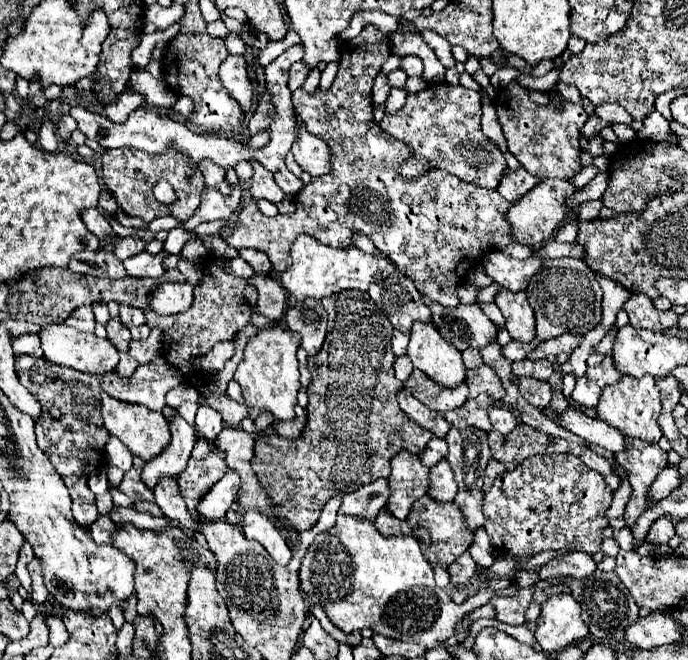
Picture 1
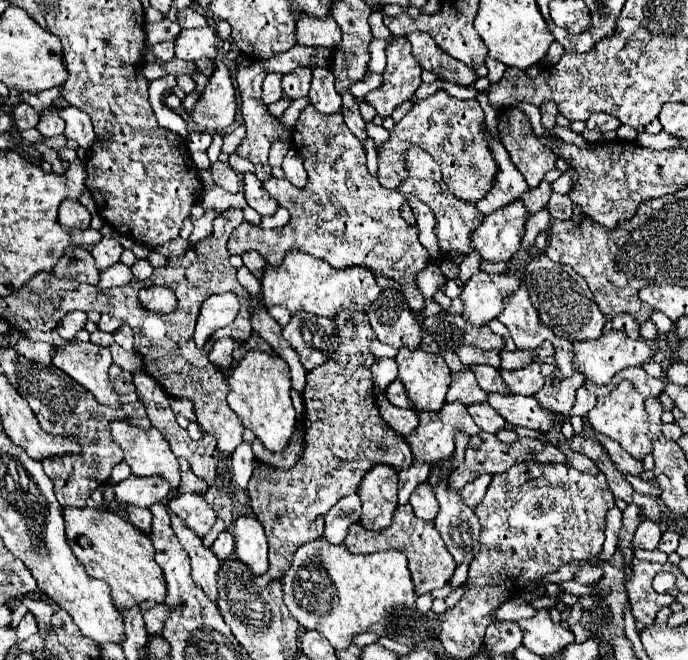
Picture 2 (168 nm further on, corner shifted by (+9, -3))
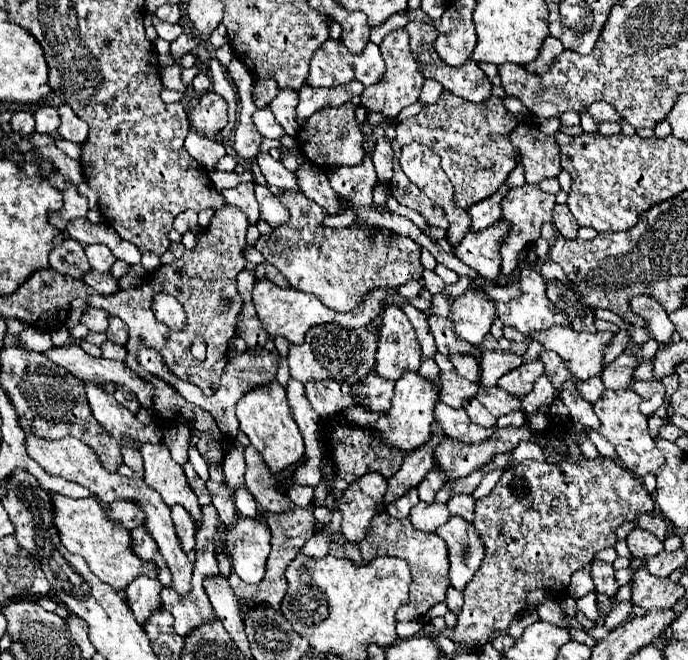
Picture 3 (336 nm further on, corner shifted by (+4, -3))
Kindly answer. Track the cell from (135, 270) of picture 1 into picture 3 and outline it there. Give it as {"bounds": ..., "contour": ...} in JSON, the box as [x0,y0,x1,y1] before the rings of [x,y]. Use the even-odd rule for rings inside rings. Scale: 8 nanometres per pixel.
{"bounds":[81,271,119,295],"contour":[[[89,271],[81,277],[89,287],[93,287],[95,291],[99,291],[101,295],[111,295],[119,289],[117,285],[117,279],[113,279],[109,273],[95,273],[95,271]]]}

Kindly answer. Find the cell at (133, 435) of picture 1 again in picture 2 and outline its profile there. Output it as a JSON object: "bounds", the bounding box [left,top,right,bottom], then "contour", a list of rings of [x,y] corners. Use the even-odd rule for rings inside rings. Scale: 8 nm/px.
{"bounds":[110,419,178,497],"contour":[[[120,419],[120,421],[110,421],[110,433],[112,439],[120,445],[120,449],[124,451],[124,461],[132,467],[132,473],[138,477],[148,477],[148,475],[162,475],[166,481],[170,481],[172,485],[172,497],[176,497],[176,489],[178,489],[178,459],[172,453],[168,441],[162,437],[162,433],[154,427],[150,427],[148,431],[142,427],[134,427],[128,421]]]}

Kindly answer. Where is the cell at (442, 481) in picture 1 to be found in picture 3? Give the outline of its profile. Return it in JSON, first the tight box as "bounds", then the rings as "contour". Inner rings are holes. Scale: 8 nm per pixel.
{"bounds":[409,501,449,533],"contour":[[[419,501],[413,509],[411,509],[411,517],[409,521],[415,525],[415,529],[423,531],[423,533],[435,533],[439,525],[443,525],[449,519],[449,509],[447,505],[439,505],[439,503],[423,503]]]}

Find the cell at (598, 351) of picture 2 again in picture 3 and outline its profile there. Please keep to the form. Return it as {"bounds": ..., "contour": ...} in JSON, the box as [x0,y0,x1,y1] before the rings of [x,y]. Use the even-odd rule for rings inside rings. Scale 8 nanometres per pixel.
{"bounds":[527,325,613,381],"contour":[[[555,325],[547,331],[529,333],[527,337],[539,341],[549,351],[555,351],[565,361],[573,377],[579,381],[587,381],[603,373],[601,355],[605,345],[609,345],[613,339],[613,335],[607,331],[587,333],[561,325]]]}

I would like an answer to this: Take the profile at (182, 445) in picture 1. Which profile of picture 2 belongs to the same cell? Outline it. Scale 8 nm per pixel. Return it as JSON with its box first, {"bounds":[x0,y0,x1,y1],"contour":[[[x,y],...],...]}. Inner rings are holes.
{"bounds":[114,475,170,507],"contour":[[[130,475],[128,479],[114,485],[116,501],[120,505],[132,503],[138,507],[150,507],[152,503],[166,501],[170,495],[170,483],[164,477],[136,477]]]}

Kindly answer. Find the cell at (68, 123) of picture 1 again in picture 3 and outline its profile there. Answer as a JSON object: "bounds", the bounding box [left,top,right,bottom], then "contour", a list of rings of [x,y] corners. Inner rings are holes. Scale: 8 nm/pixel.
{"bounds":[33,107,59,133],"contour":[[[39,107],[33,113],[35,121],[37,121],[37,133],[55,133],[55,129],[59,127],[59,115],[55,107]]]}

